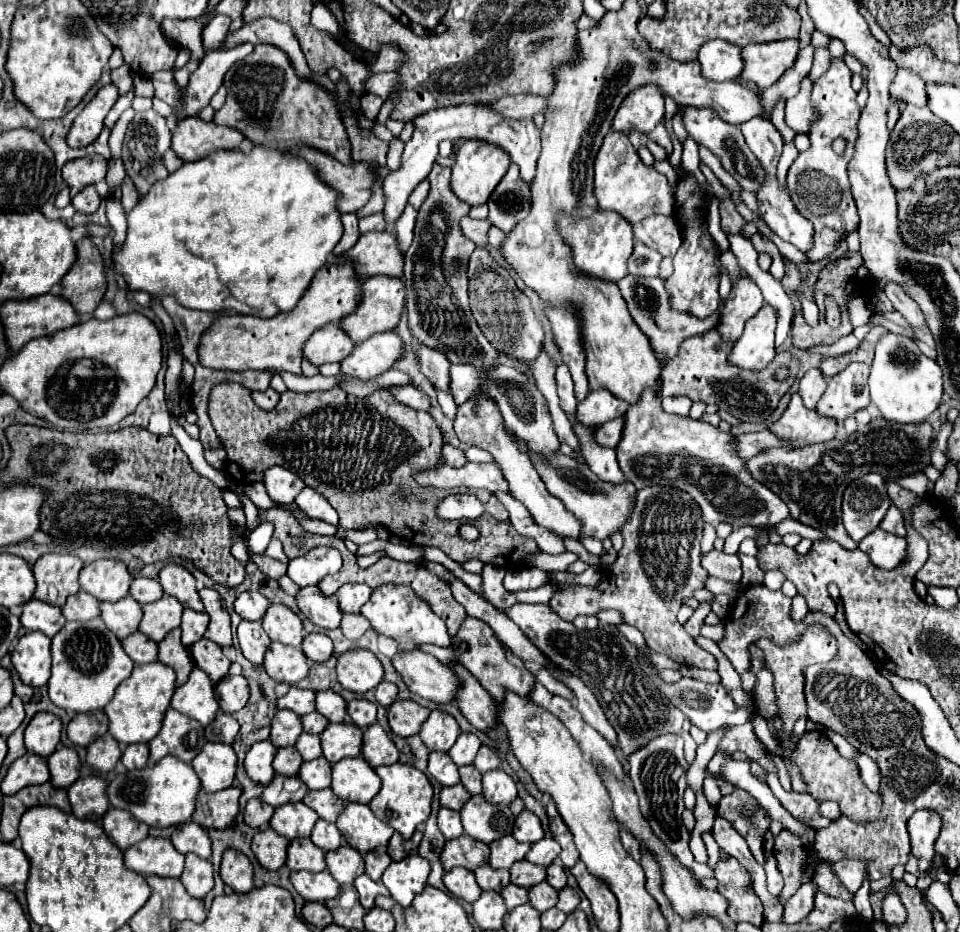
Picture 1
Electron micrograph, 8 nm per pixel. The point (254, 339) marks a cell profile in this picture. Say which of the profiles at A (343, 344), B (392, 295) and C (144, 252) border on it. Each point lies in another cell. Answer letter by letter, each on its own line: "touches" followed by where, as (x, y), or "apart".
A: touches (313, 333)
B: touches (357, 305)
C: touches (282, 312)

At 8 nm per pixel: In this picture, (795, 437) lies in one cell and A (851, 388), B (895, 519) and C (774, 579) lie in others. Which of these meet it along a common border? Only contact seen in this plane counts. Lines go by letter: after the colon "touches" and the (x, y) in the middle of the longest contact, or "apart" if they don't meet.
A: touches (826, 419)
B: apart
C: apart

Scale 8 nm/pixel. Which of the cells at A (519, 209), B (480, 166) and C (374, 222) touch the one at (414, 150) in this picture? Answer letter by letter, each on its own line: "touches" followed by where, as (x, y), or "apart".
A: touches (519, 174)
B: touches (491, 144)
C: touches (385, 220)

